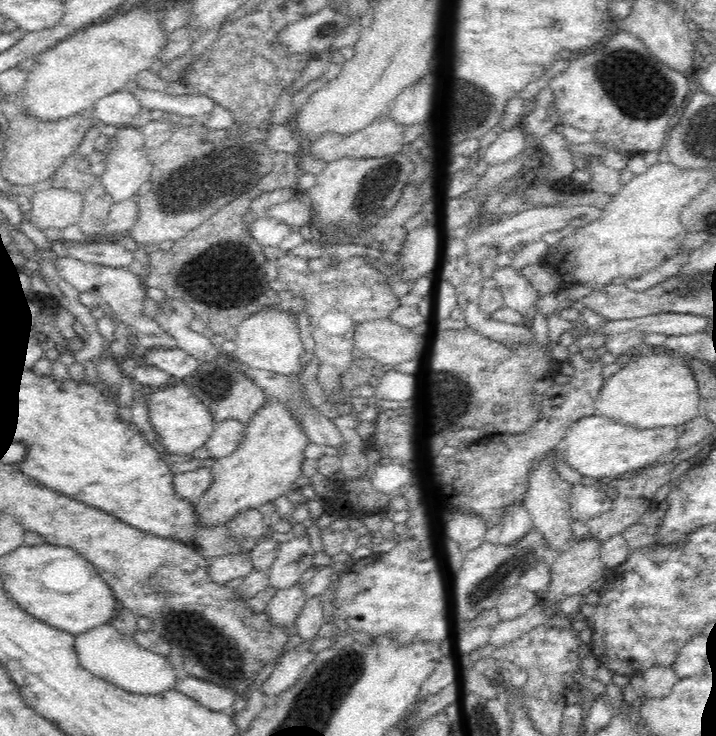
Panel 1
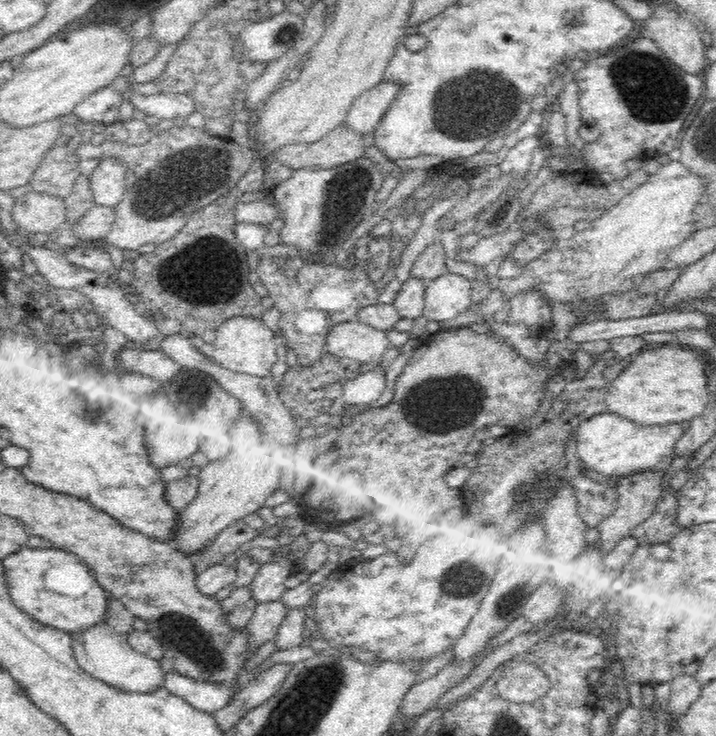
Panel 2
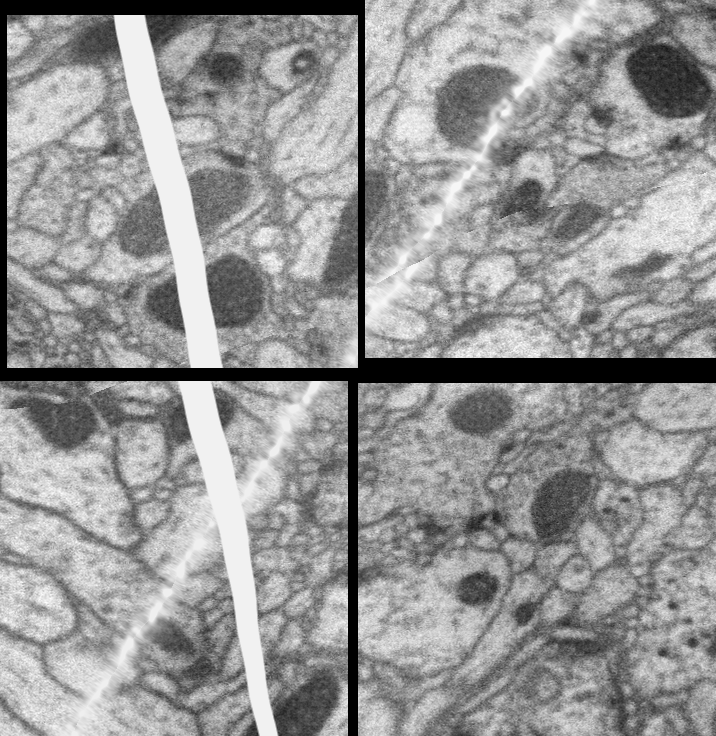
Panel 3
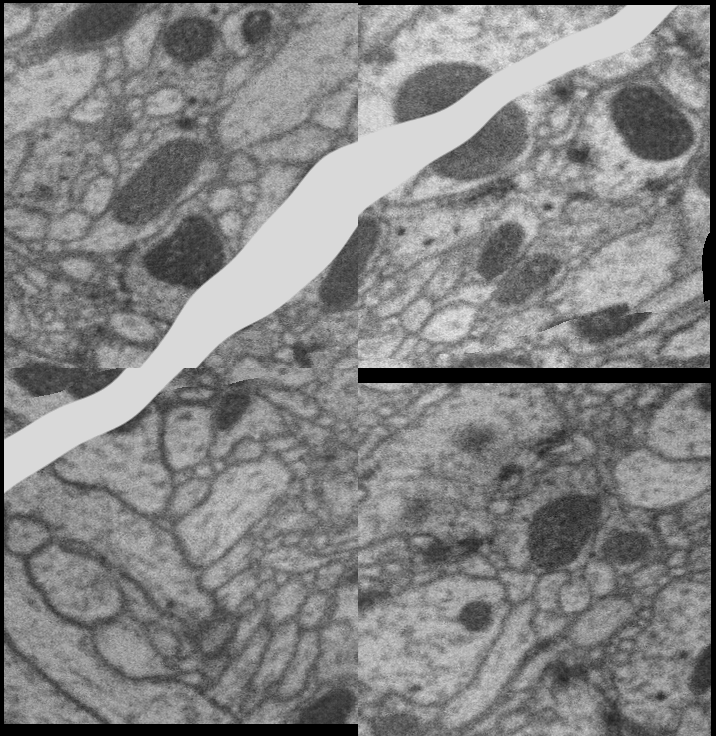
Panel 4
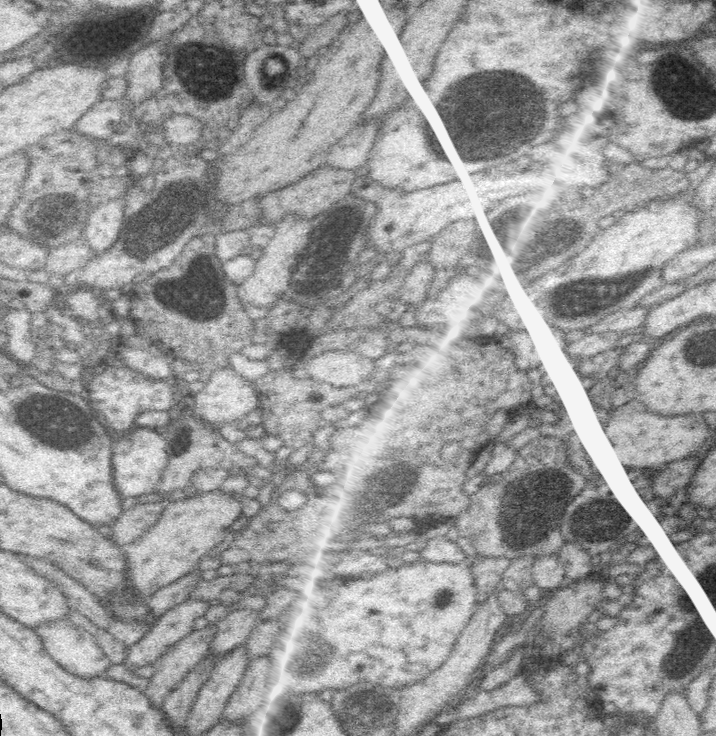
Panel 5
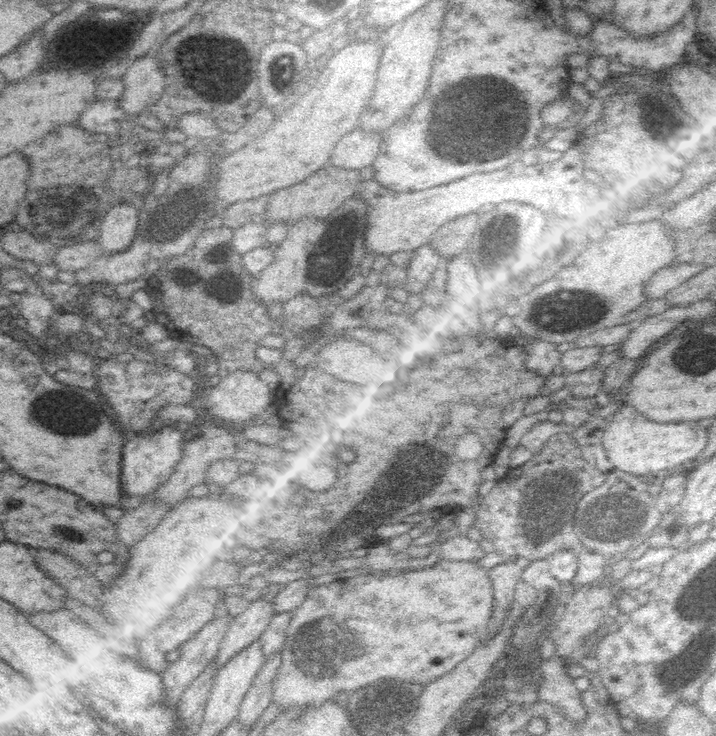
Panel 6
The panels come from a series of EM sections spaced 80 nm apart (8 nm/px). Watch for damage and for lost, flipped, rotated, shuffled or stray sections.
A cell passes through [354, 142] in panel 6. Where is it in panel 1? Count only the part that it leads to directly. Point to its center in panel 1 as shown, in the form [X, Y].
[414, 106]

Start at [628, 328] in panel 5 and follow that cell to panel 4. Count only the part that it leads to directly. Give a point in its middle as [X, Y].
[646, 349]

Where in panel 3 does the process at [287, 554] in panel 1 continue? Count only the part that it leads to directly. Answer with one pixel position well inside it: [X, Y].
[274, 592]

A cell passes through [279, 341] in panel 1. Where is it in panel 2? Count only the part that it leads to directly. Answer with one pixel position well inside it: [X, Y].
[245, 345]

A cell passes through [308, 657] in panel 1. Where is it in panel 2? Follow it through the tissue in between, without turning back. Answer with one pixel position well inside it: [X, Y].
[262, 689]

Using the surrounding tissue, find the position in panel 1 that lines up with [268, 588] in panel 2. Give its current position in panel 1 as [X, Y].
[285, 583]

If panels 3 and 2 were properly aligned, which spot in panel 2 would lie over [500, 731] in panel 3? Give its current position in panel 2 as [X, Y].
[486, 730]

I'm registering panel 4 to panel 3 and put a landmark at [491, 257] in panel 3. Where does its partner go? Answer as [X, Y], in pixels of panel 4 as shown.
[450, 308]

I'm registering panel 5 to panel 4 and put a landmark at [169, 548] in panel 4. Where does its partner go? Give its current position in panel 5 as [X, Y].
[122, 563]

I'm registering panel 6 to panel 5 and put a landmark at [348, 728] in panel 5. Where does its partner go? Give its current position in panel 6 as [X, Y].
[367, 719]

